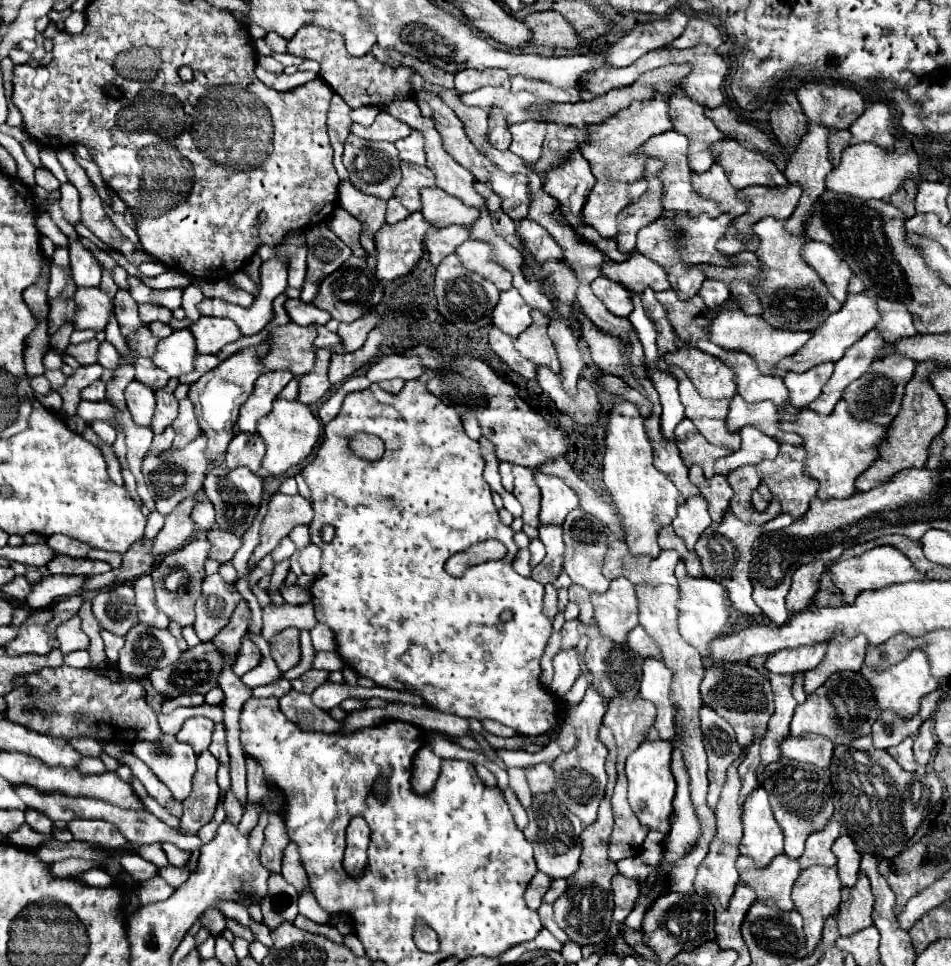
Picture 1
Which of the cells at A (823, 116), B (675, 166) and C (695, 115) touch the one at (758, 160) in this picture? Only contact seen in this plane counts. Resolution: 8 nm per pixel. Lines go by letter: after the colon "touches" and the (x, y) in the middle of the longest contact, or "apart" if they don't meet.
A: apart
B: apart
C: touches (716, 143)

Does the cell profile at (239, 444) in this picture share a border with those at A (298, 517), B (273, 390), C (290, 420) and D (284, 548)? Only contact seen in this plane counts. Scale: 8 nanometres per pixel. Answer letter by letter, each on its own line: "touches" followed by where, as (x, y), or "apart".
A: apart
B: touches (246, 431)
C: touches (265, 446)
D: apart

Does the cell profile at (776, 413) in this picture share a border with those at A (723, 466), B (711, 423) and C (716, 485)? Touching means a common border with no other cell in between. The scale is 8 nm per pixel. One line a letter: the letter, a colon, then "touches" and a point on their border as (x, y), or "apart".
A: touches (762, 431)
B: touches (726, 419)
C: apart

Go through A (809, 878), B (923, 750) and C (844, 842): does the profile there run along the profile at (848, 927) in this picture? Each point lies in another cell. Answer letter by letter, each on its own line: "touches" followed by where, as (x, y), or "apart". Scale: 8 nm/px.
A: touches (840, 900)
B: apart
C: touches (853, 884)

